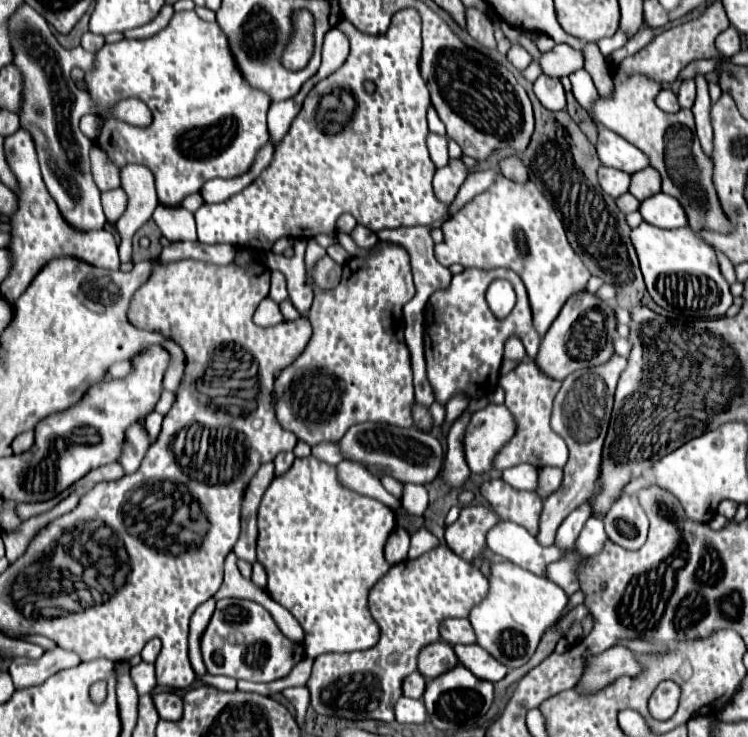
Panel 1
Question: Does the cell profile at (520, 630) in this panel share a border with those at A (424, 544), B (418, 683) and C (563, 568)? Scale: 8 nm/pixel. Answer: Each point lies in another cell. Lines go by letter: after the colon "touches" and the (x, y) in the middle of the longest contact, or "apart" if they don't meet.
A: apart
B: apart
C: touches (558, 585)

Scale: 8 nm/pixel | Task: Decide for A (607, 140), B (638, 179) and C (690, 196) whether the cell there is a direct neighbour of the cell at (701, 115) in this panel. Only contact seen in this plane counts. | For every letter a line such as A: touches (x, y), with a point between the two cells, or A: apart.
A: apart
B: apart
C: touches (697, 134)

